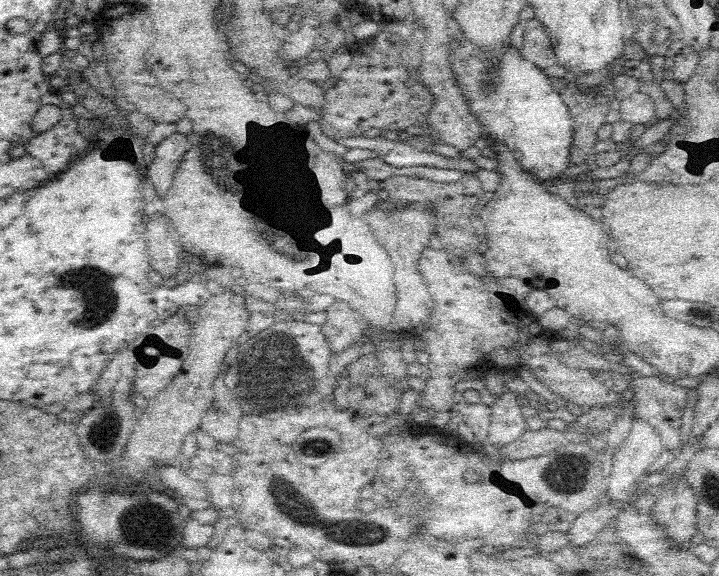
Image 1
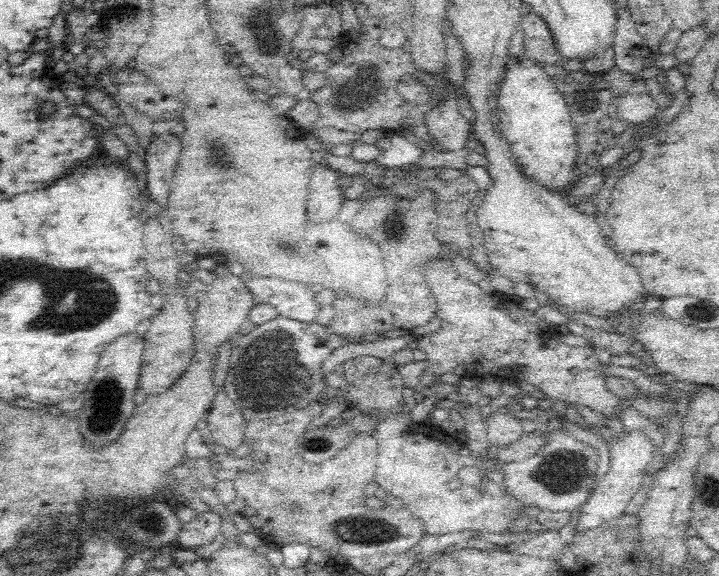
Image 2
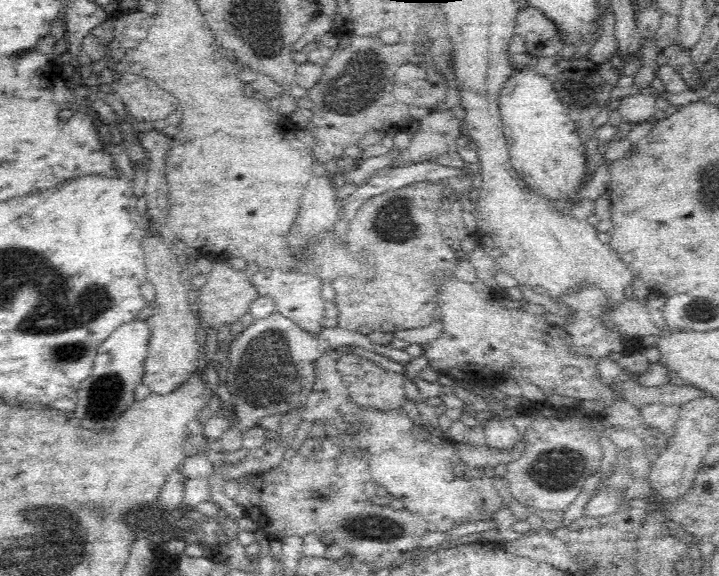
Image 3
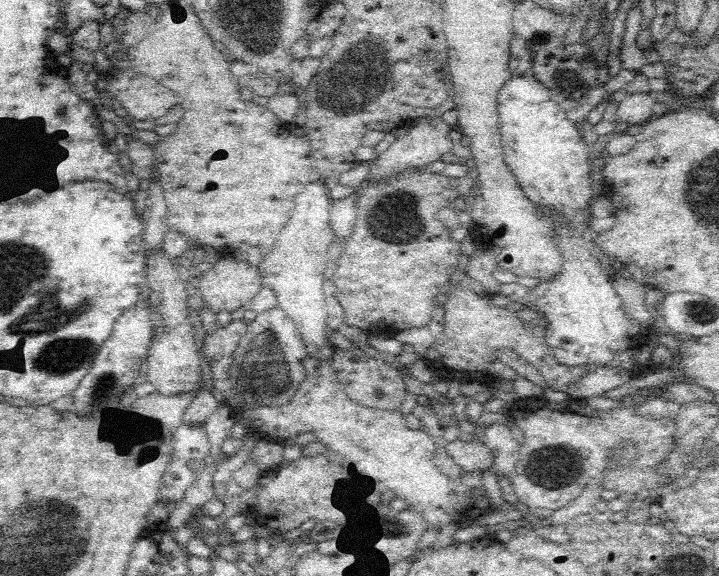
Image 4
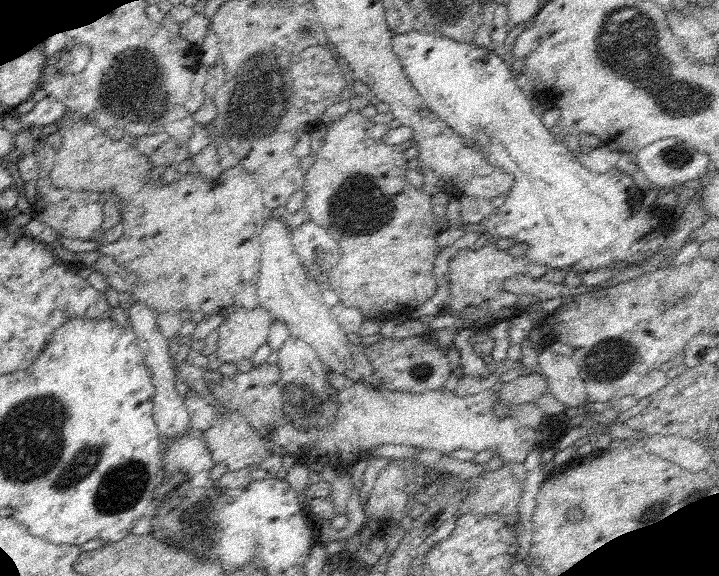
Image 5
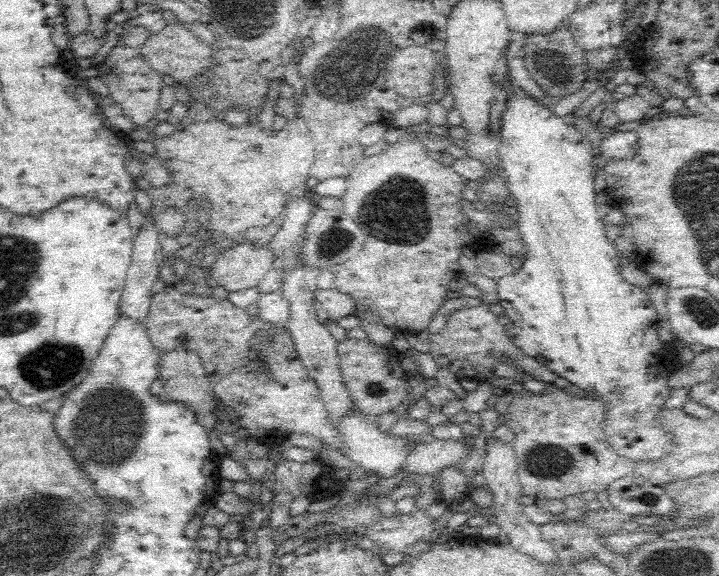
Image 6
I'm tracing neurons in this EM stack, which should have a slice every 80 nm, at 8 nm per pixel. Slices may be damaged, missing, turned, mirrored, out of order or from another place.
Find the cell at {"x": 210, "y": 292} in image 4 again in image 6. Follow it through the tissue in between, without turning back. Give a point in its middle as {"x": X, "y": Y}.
{"x": 240, "y": 268}

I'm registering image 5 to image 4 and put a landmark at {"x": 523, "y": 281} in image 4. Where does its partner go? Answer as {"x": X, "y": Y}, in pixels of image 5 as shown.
{"x": 503, "y": 208}

